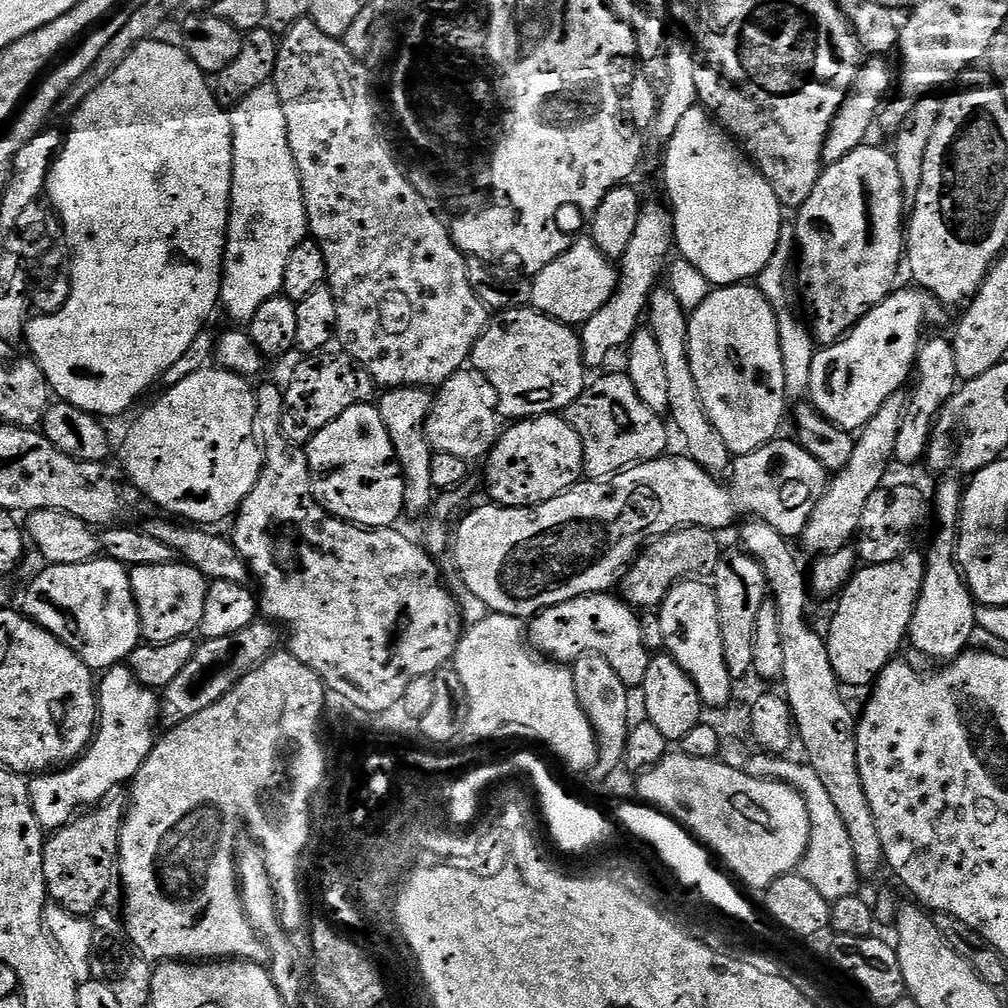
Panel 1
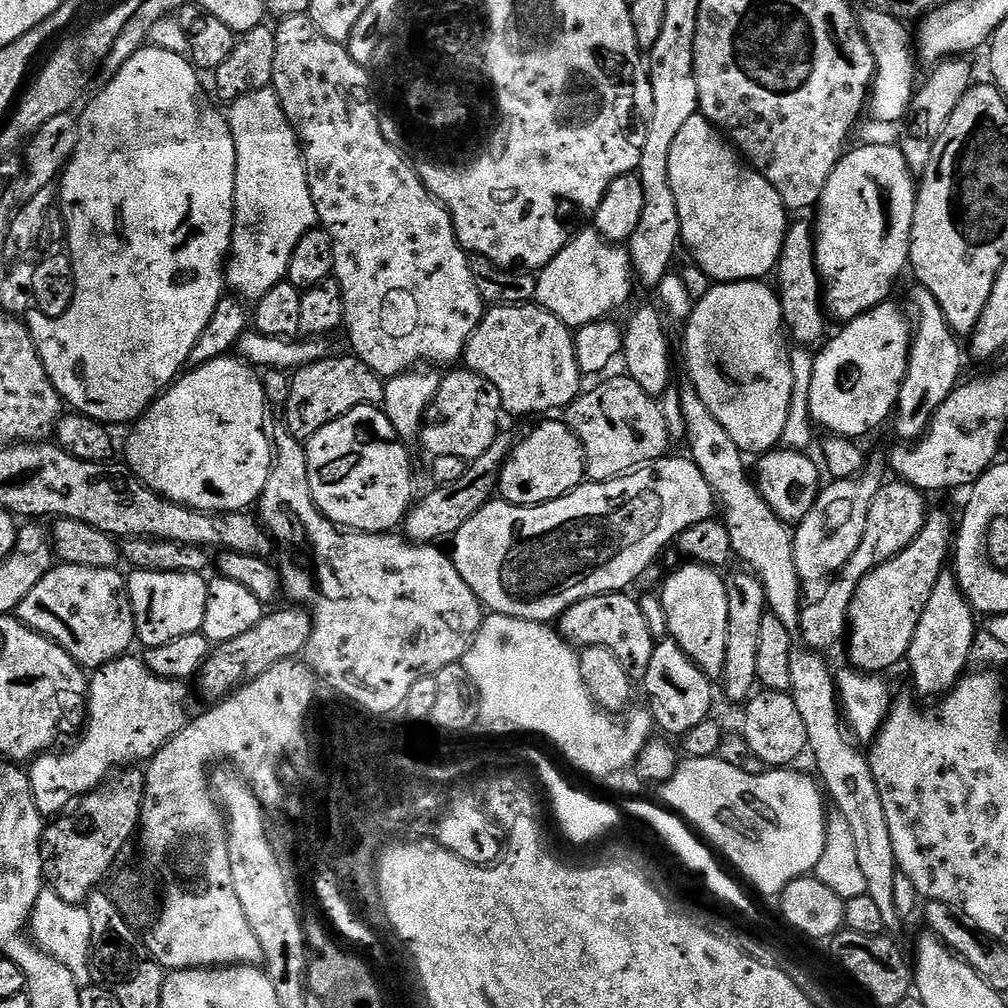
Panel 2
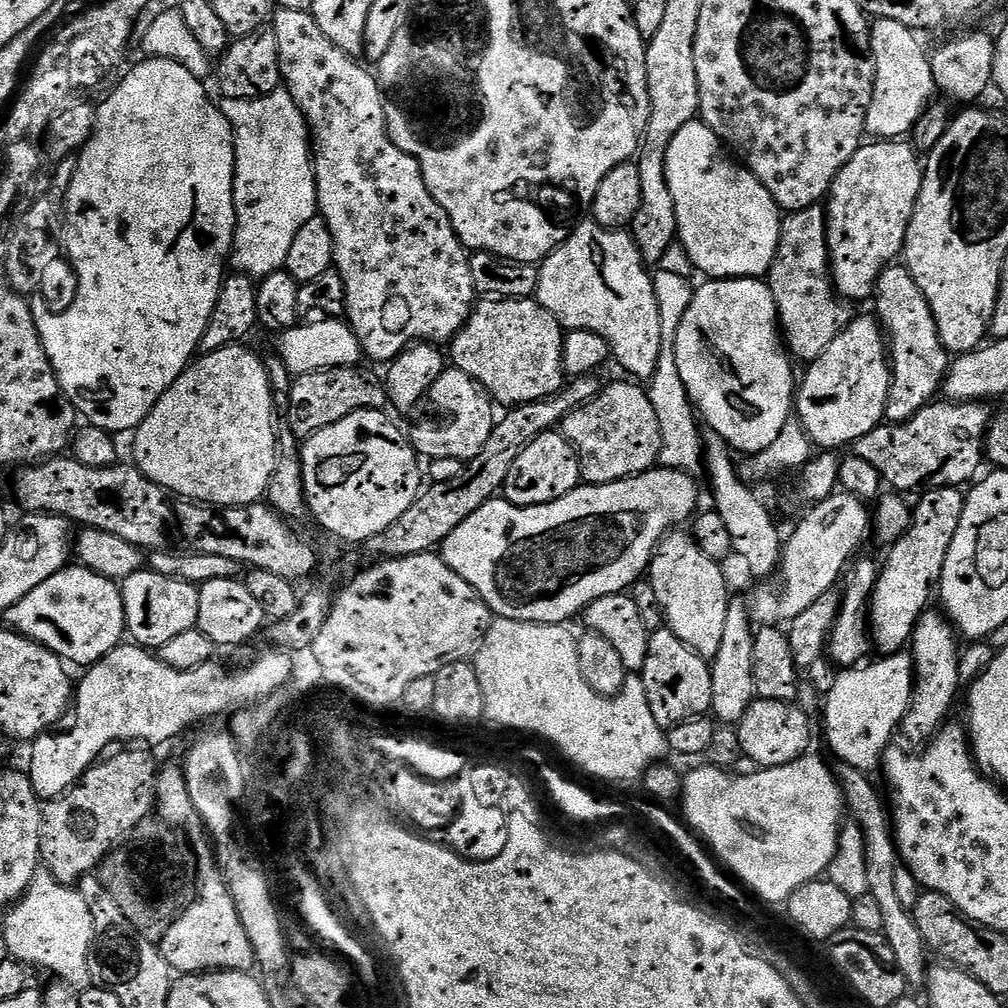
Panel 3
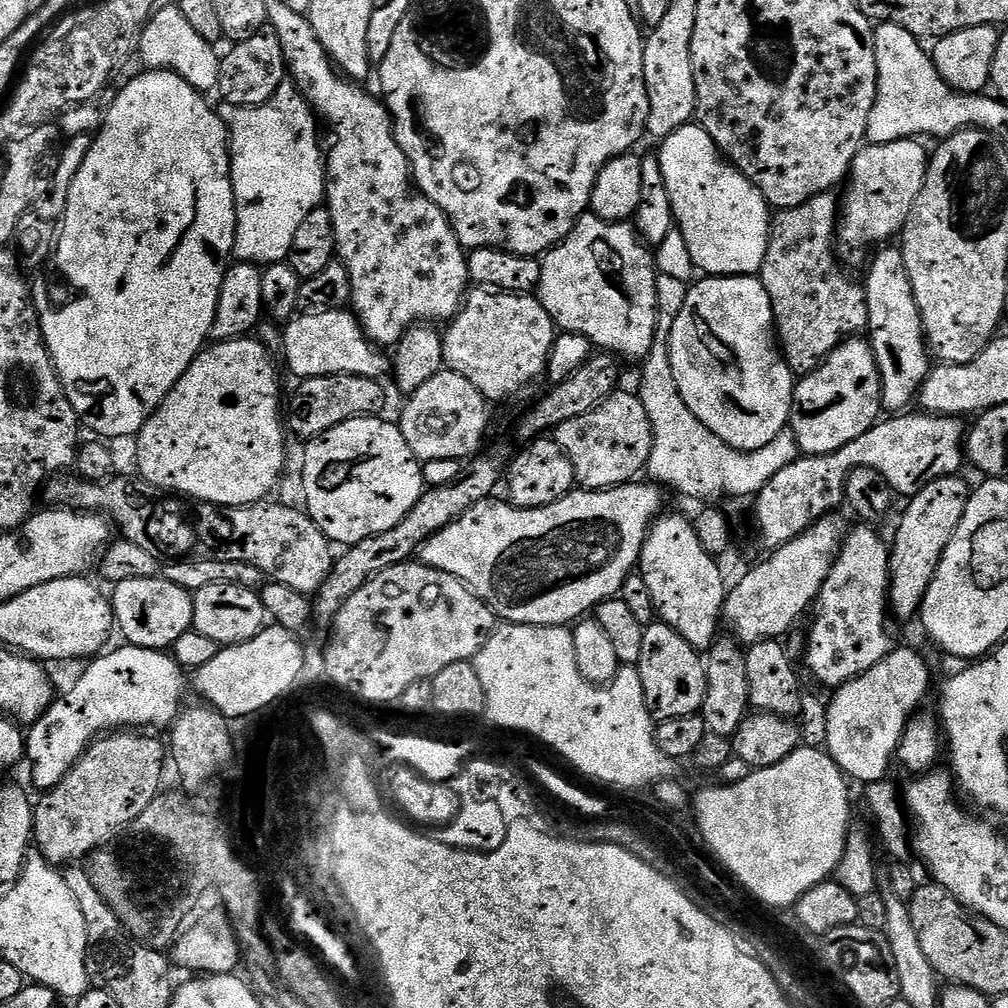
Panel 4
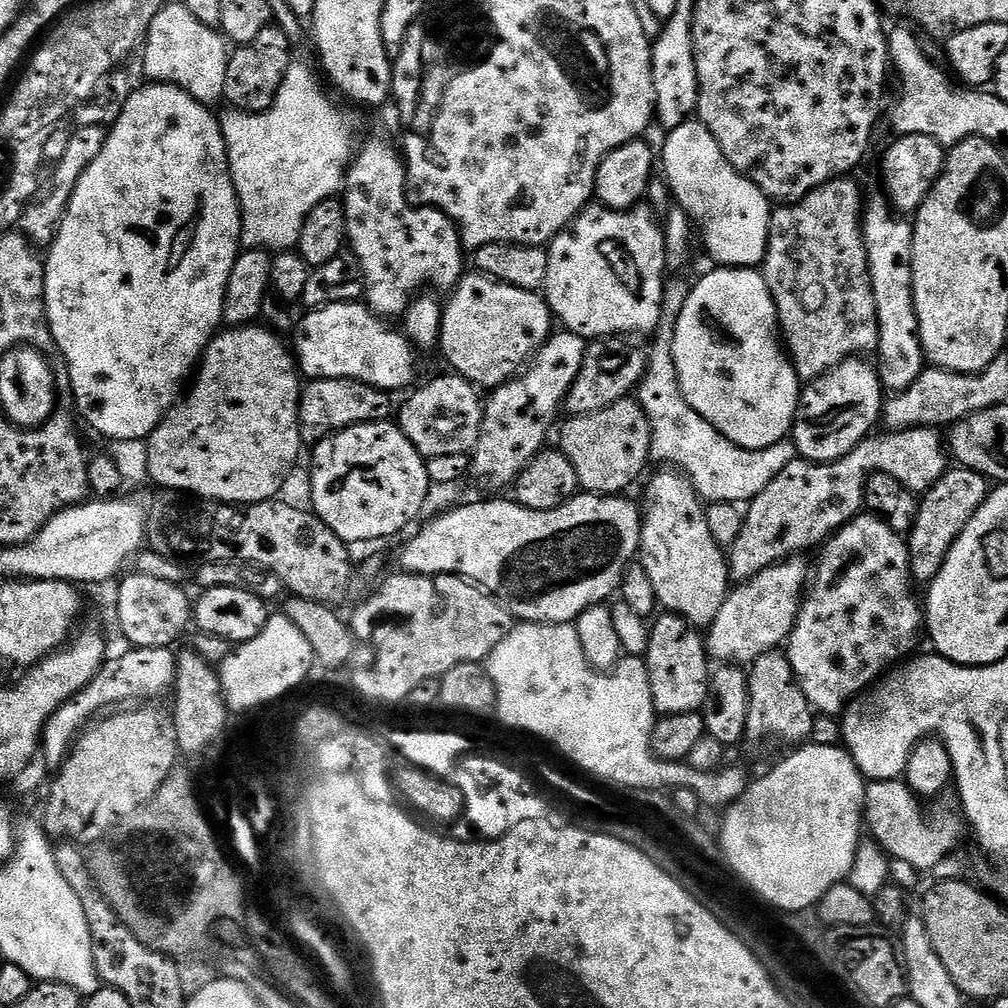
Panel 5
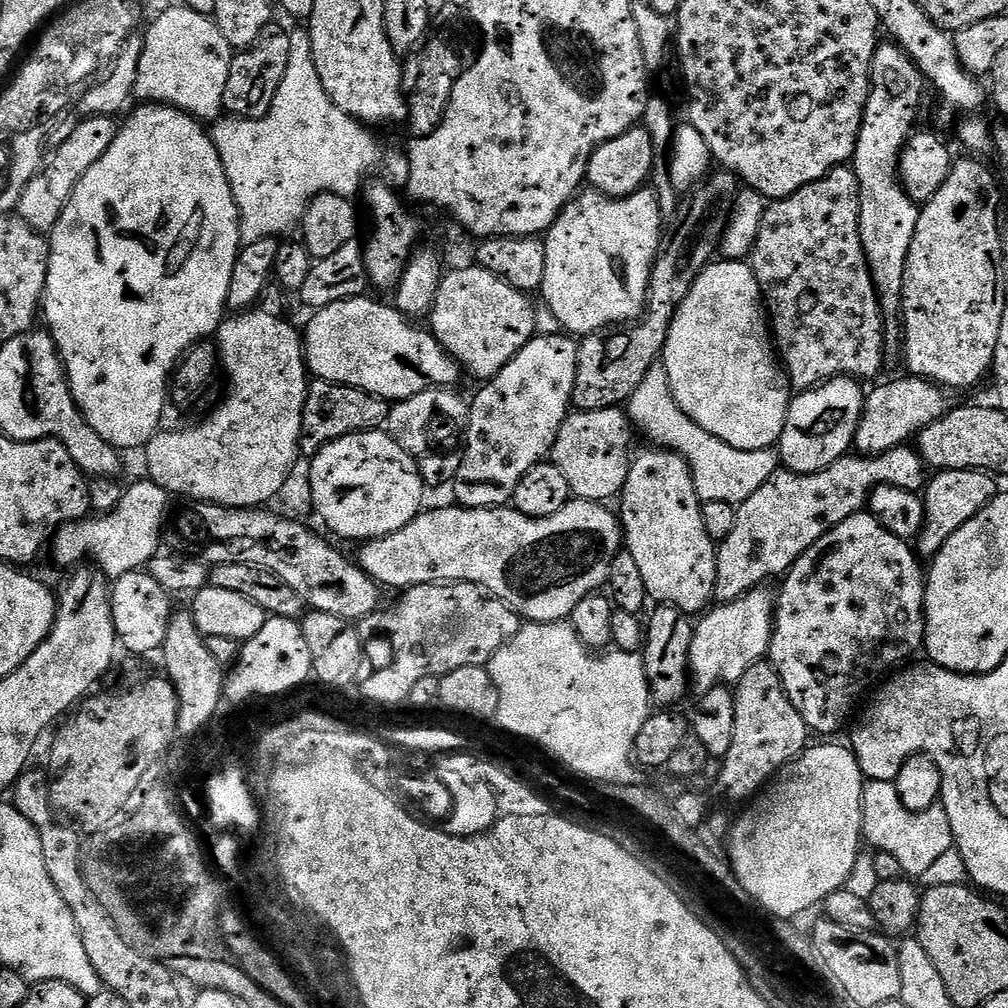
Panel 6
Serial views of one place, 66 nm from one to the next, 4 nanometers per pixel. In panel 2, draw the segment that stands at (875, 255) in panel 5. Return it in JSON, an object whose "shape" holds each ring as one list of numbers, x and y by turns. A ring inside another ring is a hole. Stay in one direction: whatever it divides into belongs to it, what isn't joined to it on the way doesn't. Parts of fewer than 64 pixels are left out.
{"shape":[[912,286,908,292,908,308,906,304,906,315,914,325,912,334,912,346,908,349,908,369,906,376,900,383,900,393,898,394,898,402,894,413,894,421,896,420,896,432,901,436,901,441,915,442,923,436,928,423,934,418,934,414,938,410,938,406,942,406,942,402,946,402,946,398,950,398,952,391,961,383,960,371,964,368,964,356,966,360,966,352,960,349,961,341,955,332,948,327,946,318,942,314,942,308,938,306,938,302,934,302,934,298,930,294,930,290,919,286]]}

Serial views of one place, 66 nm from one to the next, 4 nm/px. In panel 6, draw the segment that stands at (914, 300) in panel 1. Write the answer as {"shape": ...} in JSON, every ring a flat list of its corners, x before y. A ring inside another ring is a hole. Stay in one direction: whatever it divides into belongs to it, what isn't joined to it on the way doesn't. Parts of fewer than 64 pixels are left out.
{"shape":[[836,376,818,388,793,395,788,404,786,426,778,441,780,463,787,471,820,472,849,455,864,409,866,392,860,388,863,388,861,381,850,376]]}

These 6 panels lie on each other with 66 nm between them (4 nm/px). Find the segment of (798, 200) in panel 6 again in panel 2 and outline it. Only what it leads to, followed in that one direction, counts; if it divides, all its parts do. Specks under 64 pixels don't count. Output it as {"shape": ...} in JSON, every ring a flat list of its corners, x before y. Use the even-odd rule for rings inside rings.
{"shape":[[804,218,797,222,789,223,788,232,784,235,780,261,774,269,776,276,775,291,780,298,782,314,784,315,784,327,787,335,792,336,800,346,819,345,825,339,824,320,826,313,822,303,822,289,820,276,816,272,816,237,811,223],[824,336,824,337,823,337],[821,339,821,340,820,340],[820,340,820,341,819,341]]}

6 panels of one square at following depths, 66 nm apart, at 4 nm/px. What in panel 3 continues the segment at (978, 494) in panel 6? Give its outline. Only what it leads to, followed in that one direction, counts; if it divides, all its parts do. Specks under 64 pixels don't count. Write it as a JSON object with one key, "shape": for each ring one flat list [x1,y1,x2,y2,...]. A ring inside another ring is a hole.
{"shape":[[960,488,927,489,914,504,909,528,891,545,892,553,880,568,870,605,870,640,877,653,902,652,909,647,920,615,929,611,928,603,934,600,934,589,946,566,946,554,950,554,950,542,954,542,958,522,962,522,964,497]]}

